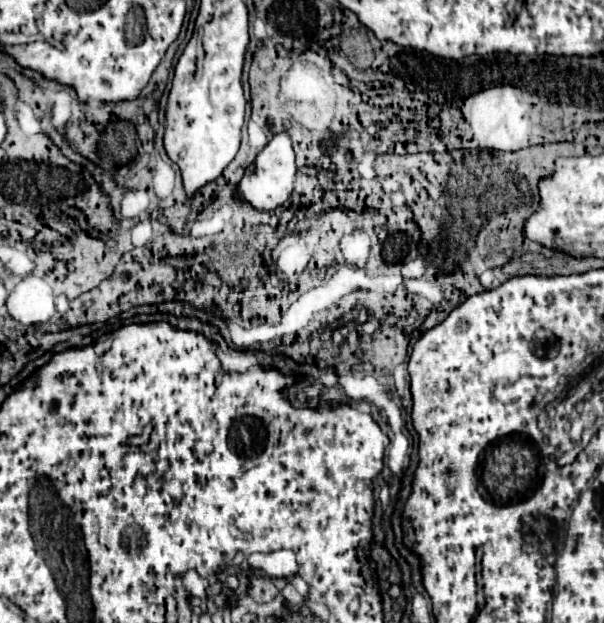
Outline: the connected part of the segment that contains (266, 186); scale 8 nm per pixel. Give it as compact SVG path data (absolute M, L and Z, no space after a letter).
M280 132L276 134L268 146L256 156L256 160L246 168L242 180L236 186L238 196L250 204L254 210L274 210L278 206L282 206L290 194L292 194L292 182L294 182L294 174L296 174L296 164L294 164L294 150L292 150L292 142L288 138L288 134Z

